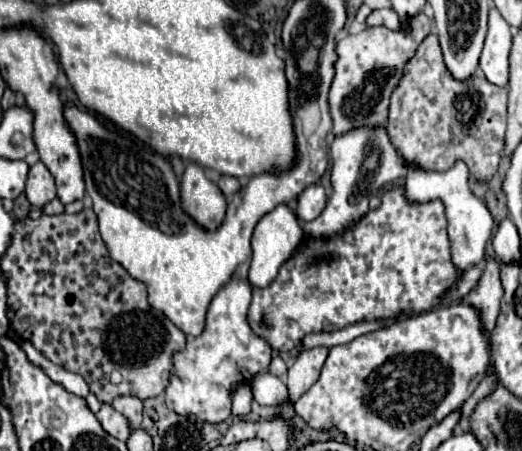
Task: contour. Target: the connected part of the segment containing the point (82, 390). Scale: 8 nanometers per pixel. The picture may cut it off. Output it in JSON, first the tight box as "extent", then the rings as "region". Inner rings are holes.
{"extent":[21,343,89,397],"region":[[[21,343],[21,349],[25,351],[27,359],[35,365],[35,367],[41,367],[53,383],[61,385],[63,389],[67,389],[69,393],[77,395],[77,397],[85,397],[89,393],[89,387],[87,383],[83,383],[83,379],[79,379],[79,375],[71,373],[71,371],[63,371],[63,367],[55,367],[49,359],[43,359],[43,355],[39,355],[39,351],[35,351],[35,347],[31,347],[31,343]]]}

